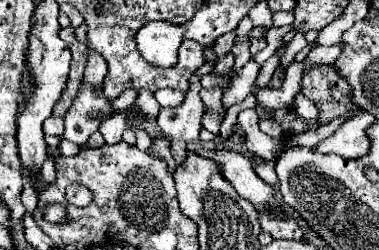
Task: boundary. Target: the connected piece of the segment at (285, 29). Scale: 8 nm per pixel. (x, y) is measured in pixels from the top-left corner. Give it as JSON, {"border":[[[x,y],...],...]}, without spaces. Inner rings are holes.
{"border":[[[293,24],[286,25],[280,28],[272,27],[268,31],[268,35],[266,37],[266,48],[264,48],[264,52],[258,52],[256,56],[254,56],[254,60],[258,62],[258,64],[262,64],[264,60],[268,60],[272,54],[274,54],[274,50],[280,46],[280,40],[284,38],[289,31],[293,30]]]}

